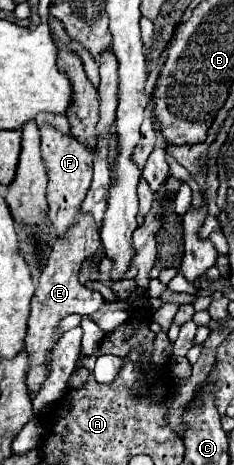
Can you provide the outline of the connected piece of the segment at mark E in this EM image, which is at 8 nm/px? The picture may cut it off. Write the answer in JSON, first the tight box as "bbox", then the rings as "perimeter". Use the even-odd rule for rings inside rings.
{"bbox":[25,213,103,399],"perimeter":[[[83,213],[79,215],[79,223],[71,227],[69,235],[63,237],[63,239],[55,239],[55,243],[53,243],[53,251],[51,251],[49,261],[47,261],[41,277],[39,277],[39,283],[37,283],[37,289],[35,289],[35,295],[33,295],[33,301],[31,301],[29,331],[27,331],[27,337],[25,337],[25,351],[27,351],[27,357],[29,357],[29,361],[27,361],[29,399],[33,399],[39,393],[43,381],[49,375],[49,365],[47,365],[49,353],[57,345],[57,341],[61,339],[61,335],[55,333],[59,329],[59,321],[65,315],[71,315],[71,313],[91,315],[103,303],[103,297],[97,291],[87,289],[77,279],[83,259],[87,255],[91,255],[93,251],[97,251],[99,243],[101,243],[101,237],[99,237],[99,231],[97,231],[93,217],[83,215]]]}

